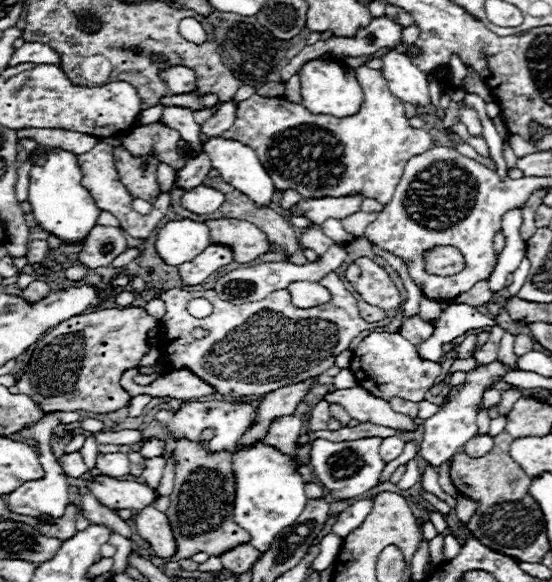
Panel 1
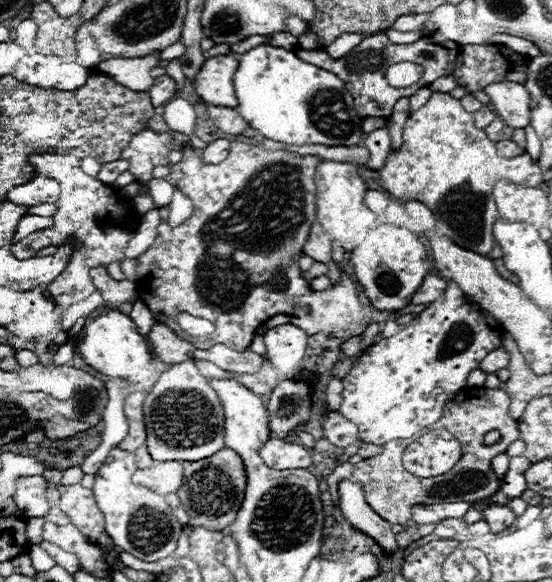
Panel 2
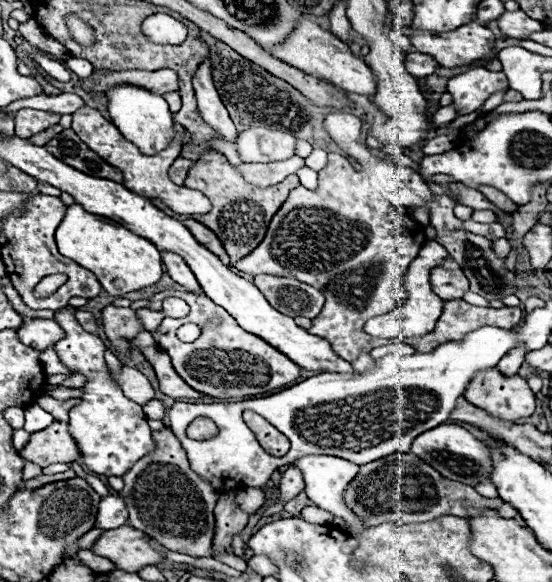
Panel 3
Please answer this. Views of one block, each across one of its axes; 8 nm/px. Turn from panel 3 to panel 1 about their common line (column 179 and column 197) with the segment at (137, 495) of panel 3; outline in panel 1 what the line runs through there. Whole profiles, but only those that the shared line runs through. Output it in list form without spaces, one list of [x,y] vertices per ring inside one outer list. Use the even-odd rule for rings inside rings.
[[[206,428],[200,434],[198,442],[190,442],[190,440],[172,442],[176,452],[176,480],[174,480],[174,492],[170,496],[172,504],[166,510],[166,516],[172,524],[172,532],[178,544],[178,552],[170,558],[172,562],[190,558],[196,552],[220,556],[230,548],[250,542],[248,532],[244,532],[232,518],[234,498],[236,498],[232,454],[228,450],[210,454],[208,440],[212,440],[212,436],[214,436],[212,428]]]

